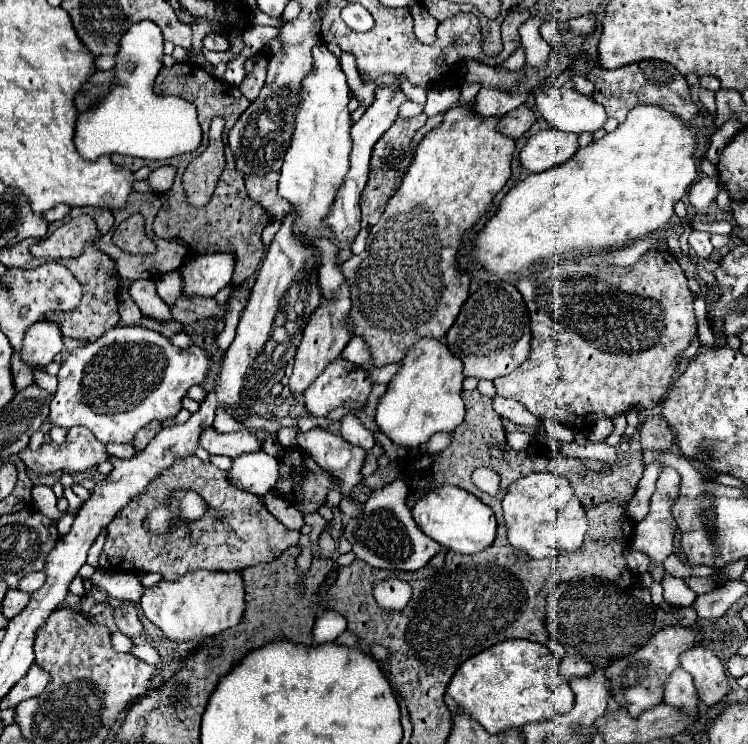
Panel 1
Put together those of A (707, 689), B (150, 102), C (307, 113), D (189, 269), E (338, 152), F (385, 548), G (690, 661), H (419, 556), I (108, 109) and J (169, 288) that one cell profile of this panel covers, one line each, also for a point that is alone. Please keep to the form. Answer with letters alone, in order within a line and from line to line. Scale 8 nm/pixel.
A G
B I
C E
D
F H
J

